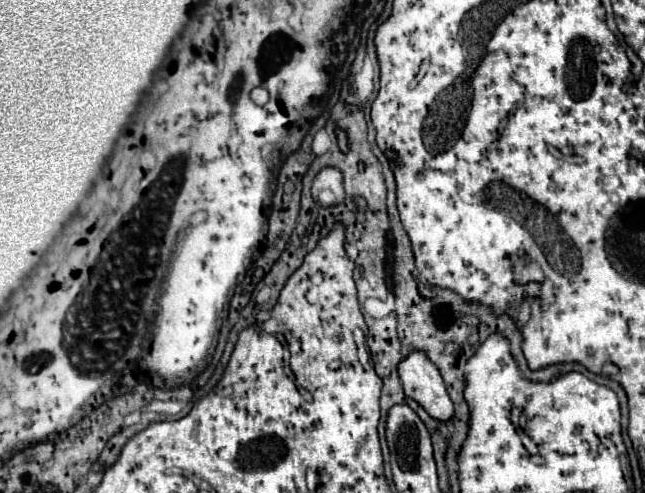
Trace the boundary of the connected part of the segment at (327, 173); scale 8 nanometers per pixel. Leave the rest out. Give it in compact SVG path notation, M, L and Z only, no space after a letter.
M325 167L319 171L319 175L313 181L313 197L319 195L319 191L323 189L331 189L337 195L337 201L345 199L345 191L343 191L343 175L339 169L335 167Z

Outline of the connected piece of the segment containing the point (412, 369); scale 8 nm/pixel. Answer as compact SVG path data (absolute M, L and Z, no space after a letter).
M421 351L409 353L399 365L399 377L409 399L415 399L433 419L449 423L453 401L445 389L439 369Z

